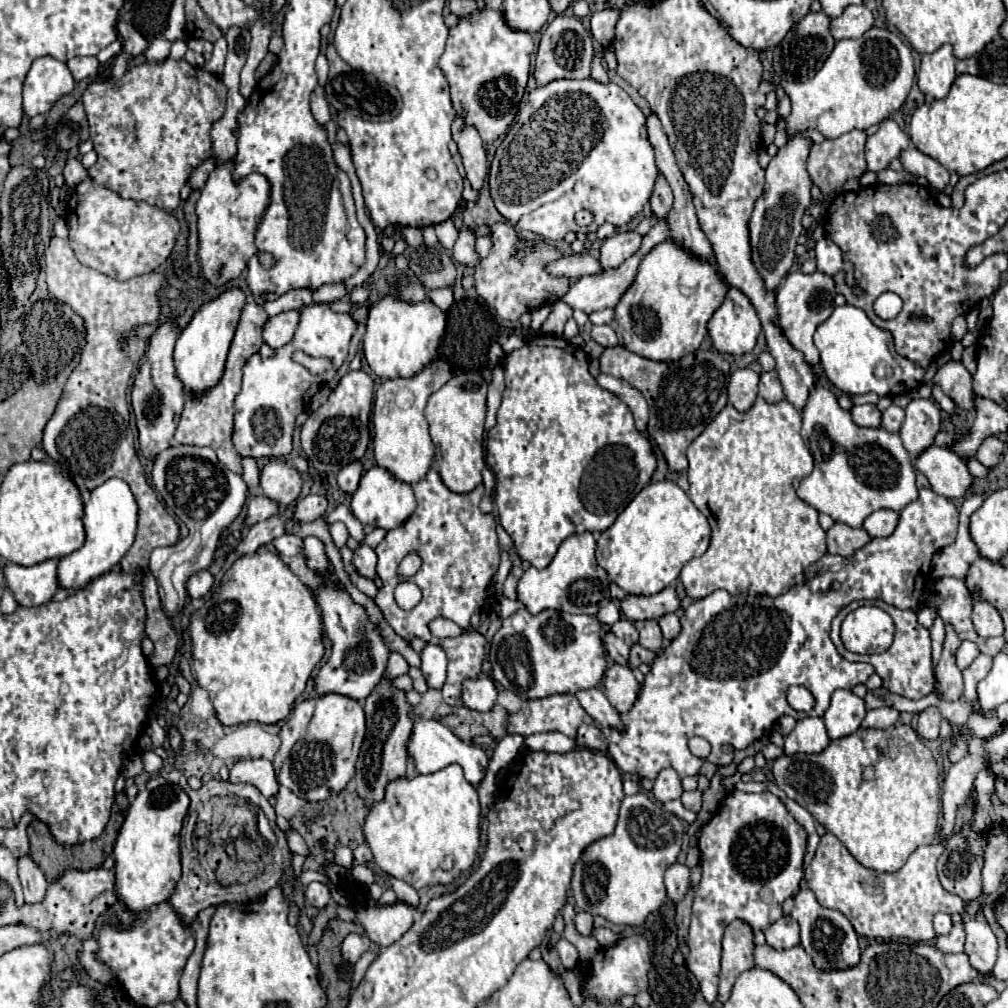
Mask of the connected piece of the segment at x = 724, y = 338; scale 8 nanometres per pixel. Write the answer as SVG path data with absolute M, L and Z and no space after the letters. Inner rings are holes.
M730 288L708 322L712 344L722 354L746 354L762 332L760 318L742 290Z

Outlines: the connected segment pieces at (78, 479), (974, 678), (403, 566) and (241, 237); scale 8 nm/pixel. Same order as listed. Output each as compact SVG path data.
M52 238L48 244L48 250L44 252L46 258L46 284L48 290L54 294L54 298L62 304L68 304L82 320L84 320L84 328L86 328L86 346L82 350L80 356L80 364L74 368L74 372L70 374L62 398L52 414L52 418L48 420L46 428L44 428L44 440L42 440L42 448L46 450L46 454L62 468L66 470L66 474L76 482L76 486L80 488L82 494L92 492L96 486L100 486L100 482L106 482L112 476L118 476L122 480L128 482L136 502L138 502L138 530L136 530L136 540L134 540L134 552L128 552L122 562L120 568L124 572L134 572L142 566L148 566L148 558L150 552L156 546L172 546L180 540L180 528L174 522L174 518L166 512L166 508L162 506L162 502L156 498L156 492L148 486L146 482L146 474L144 468L136 456L134 450L134 436L128 430L128 406L126 406L126 390L130 384L130 378L134 374L134 368L140 364L140 360L146 354L146 340L142 340L140 336L132 336L128 342L122 342L122 336L128 334L130 330L134 330L136 326L142 324L156 324L160 322L162 316L162 302L158 298L158 292L162 288L166 288L166 278L160 272L148 272L136 278L130 278L126 282L114 280L98 270L92 270L88 266L82 266L76 256L74 250L70 248L68 240L62 238Z
M980 654L966 670L962 670L962 676L964 676L964 696L968 700L976 698L976 686L988 674L990 666L992 666L992 658L986 656L986 654Z
M410 553L400 562L397 573L402 577L410 577L419 570L421 564L422 561L418 554Z
M232 164L228 166L216 166L206 182L206 186L200 192L198 204L196 204L196 216L198 216L198 264L202 268L204 280L218 288L226 290L234 278L242 274L248 260L258 252L254 246L254 230L260 222L260 214L264 214L264 206L268 206L268 180L262 174L250 174L244 178L244 182L232 182Z

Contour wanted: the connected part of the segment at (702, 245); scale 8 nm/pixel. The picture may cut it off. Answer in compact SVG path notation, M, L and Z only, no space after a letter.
M650 112L650 114L646 116L646 128L648 128L648 140L650 140L650 144L652 144L654 152L656 152L656 166L658 166L658 170L666 176L666 180L668 180L672 192L674 192L674 206L672 206L670 214L666 216L668 226L670 226L670 240L672 240L674 244L678 244L680 248L684 248L684 250L686 250L688 254L692 254L694 258L700 258L700 260L704 260L704 262L716 266L712 246L710 246L706 234L700 230L700 224L698 224L698 218L696 218L696 212L694 212L694 206L692 206L692 194L690 194L690 190L688 190L688 184L684 182L684 176L682 176L682 172L680 172L680 168L678 168L678 164L676 164L674 152L672 152L672 148L670 148L668 136L666 136L666 132L664 132L664 128L662 128L662 124L660 124L660 120L658 120L658 116L656 116L654 112Z

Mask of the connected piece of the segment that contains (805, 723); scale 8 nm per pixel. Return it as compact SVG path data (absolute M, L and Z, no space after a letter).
M804 718L796 728L784 738L784 754L818 754L830 744L824 722L820 718Z

